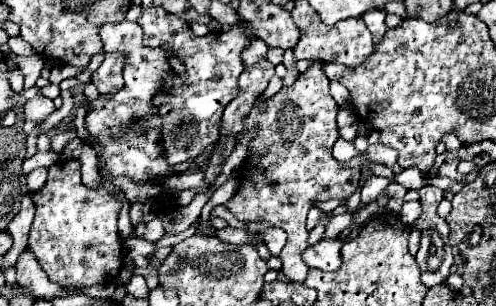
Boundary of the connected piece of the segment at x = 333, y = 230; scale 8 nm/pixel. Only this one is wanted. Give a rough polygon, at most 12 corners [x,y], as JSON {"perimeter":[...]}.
{"perimeter":[[352,213],[334,215],[322,239],[340,237],[352,225]]}

